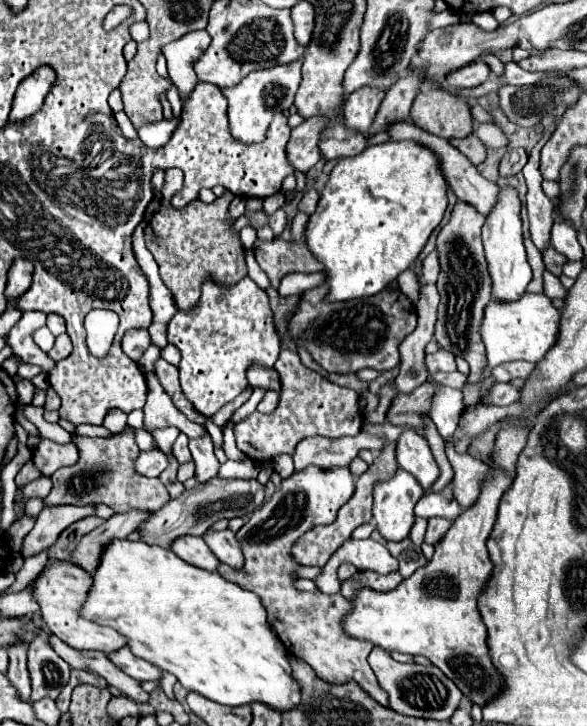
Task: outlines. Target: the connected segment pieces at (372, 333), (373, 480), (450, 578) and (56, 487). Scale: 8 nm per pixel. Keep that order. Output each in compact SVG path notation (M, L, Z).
M393 281L393 285L387 285L373 297L333 305L325 301L325 289L329 289L329 285L303 293L299 309L289 323L297 345L307 347L313 359L333 373L355 373L363 367L377 371L393 369L399 363L399 343L417 327L415 305L399 291L397 283Z
M391 441L389 445L383 447L383 451L379 453L379 457L373 461L373 465L357 479L355 485L355 493L353 497L339 509L337 519L331 525L319 525L317 529L311 529L309 533L303 533L297 543L291 549L291 557L295 557L295 561L299 565L313 565L313 567L323 567L329 557L351 537L351 533L363 525L371 521L371 505L373 505L373 485L377 485L377 481L387 481L387 477L393 477L393 473L399 469L397 459L395 459L395 447L397 441Z
M507 423L497 435L497 469L491 469L493 479L483 485L477 503L453 521L453 527L435 547L433 559L409 579L403 579L393 591L379 593L373 589L361 589L353 597L353 611L343 619L343 627L351 637L367 639L387 651L427 657L467 699L481 707L493 701L503 689L503 677L493 669L487 653L487 629L477 609L477 599L493 571L485 543L497 521L499 499L515 477L515 461L527 443L527 433L529 431L521 427L513 429L513 425Z
M127 427L123 433L109 439L93 439L73 435L73 443L79 449L79 461L73 467L63 467L53 473L53 489L43 499L47 507L53 505L87 505L87 503L105 503L115 513L127 511L157 511L171 497L165 485L159 479L149 479L139 475L133 469L133 463L139 455L139 447L133 439L133 429Z

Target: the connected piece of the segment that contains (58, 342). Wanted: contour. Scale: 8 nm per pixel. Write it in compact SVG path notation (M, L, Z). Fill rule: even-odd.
M63 333L63 335L59 335L59 337L55 339L55 345L53 345L53 349L51 349L47 355L57 363L57 361L65 359L69 353L71 353L71 341L69 341L69 335Z

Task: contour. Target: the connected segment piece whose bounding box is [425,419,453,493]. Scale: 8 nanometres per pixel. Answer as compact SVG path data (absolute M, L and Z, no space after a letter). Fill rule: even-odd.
M427 419L425 435L427 435L427 441L429 441L429 445L431 445L431 451L433 451L433 456L437 461L439 469L441 469L439 479L437 479L437 483L435 483L435 485L433 485L433 489L431 489L431 491L435 491L435 493L437 493L437 491L441 491L441 487L445 487L445 485L447 485L447 481L449 481L449 479L451 479L451 475L453 475L453 471L451 471L451 465L445 453L443 439L441 439L441 435L437 433L437 429L435 429L435 425L431 423L431 419Z

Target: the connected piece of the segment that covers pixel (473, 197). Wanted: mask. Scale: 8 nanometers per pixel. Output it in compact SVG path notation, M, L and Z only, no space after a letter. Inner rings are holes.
M409 121L395 123L395 125L391 125L387 131L391 133L391 139L395 139L395 141L401 141L401 139L413 139L413 141L423 143L423 145L427 145L429 149L433 149L433 151L439 155L439 159L441 159L443 175L445 175L449 187L455 191L455 195L457 195L461 201L465 201L465 203L469 203L471 207L475 207L477 213L481 213L483 217L489 215L489 211L491 211L493 205L497 203L499 187L497 187L495 183L487 181L487 179L483 179L483 177L479 175L479 171L475 169L475 165L469 163L467 157L461 155L455 147L451 147L449 141L445 141L445 139L441 139L441 137L435 137L435 135L429 135L429 133L425 133L423 129L419 129L417 125L413 125L413 123L409 123Z

